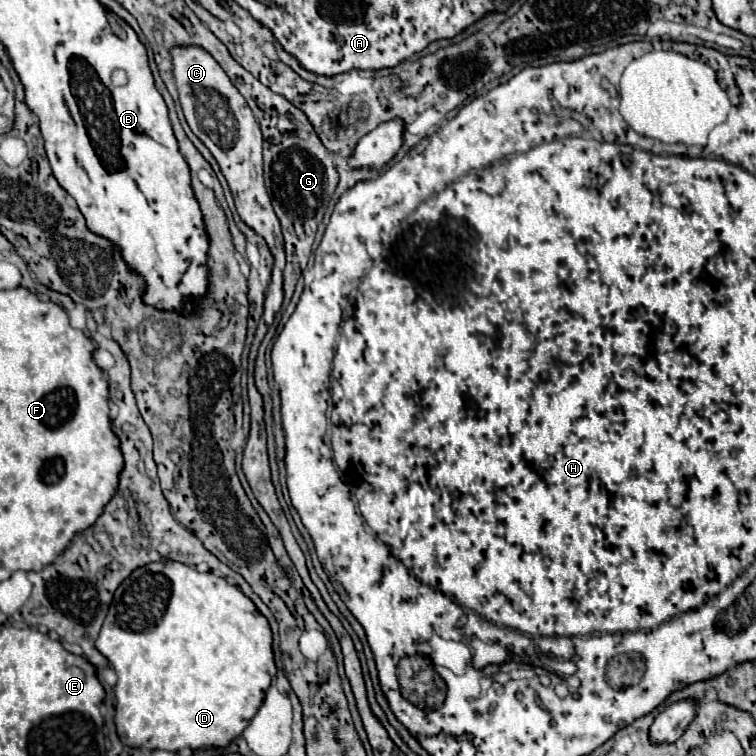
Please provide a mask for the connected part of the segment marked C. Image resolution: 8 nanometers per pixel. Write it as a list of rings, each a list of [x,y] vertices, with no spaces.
[[[174,46],[170,50],[172,62],[174,62],[174,80],[180,94],[180,104],[186,116],[186,122],[190,124],[192,132],[206,144],[206,148],[212,152],[212,156],[218,160],[222,174],[228,180],[228,186],[232,190],[236,210],[240,218],[256,232],[260,234],[274,254],[274,270],[272,280],[266,292],[264,300],[264,312],[266,312],[266,324],[270,316],[274,316],[282,306],[284,290],[282,290],[282,272],[286,264],[284,256],[284,240],[280,232],[280,222],[272,210],[270,196],[264,188],[263,176],[263,135],[260,126],[246,104],[244,96],[234,88],[226,72],[220,68],[220,64],[212,58],[210,52],[206,52],[200,46]]]

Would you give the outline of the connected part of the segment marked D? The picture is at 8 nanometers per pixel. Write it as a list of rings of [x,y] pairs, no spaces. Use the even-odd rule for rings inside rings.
[[[174,560],[146,564],[134,570],[116,588],[108,616],[96,638],[96,648],[116,670],[114,722],[120,740],[134,748],[178,752],[182,748],[198,750],[226,746],[232,738],[244,732],[276,676],[272,630],[254,602],[224,578],[214,576],[212,572],[198,572],[196,568]],[[208,618],[222,620],[222,626],[226,626],[236,638],[212,638],[208,626],[202,624]]]

